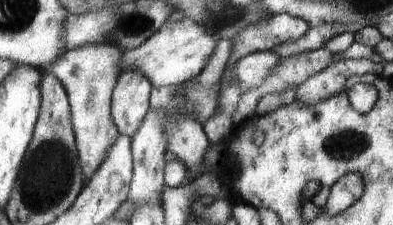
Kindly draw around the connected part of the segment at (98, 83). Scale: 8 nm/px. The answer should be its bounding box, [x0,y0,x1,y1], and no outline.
[42,40,124,185]

